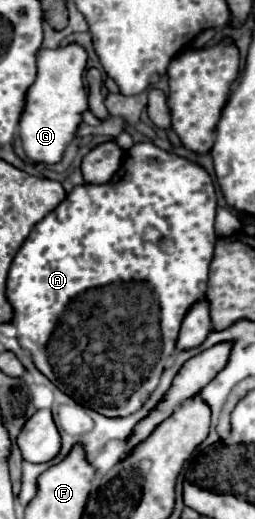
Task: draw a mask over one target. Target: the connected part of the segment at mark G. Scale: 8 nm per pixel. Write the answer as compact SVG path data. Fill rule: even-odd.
M69 43L65 47L57 49L41 49L37 55L37 79L35 83L27 89L25 97L25 109L21 115L19 123L19 133L23 141L23 149L29 159L35 163L57 163L67 147L67 143L75 137L77 127L81 123L81 115L87 111L87 91L83 85L83 73L87 71L87 51L77 45Z

